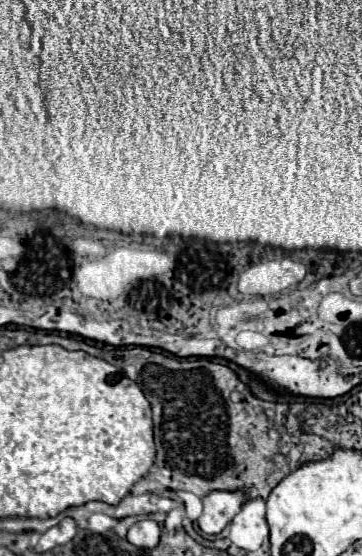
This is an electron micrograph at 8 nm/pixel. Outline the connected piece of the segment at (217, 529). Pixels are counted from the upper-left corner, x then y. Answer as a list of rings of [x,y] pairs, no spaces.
[[[213,491],[203,499],[203,513],[197,519],[199,529],[205,535],[217,535],[225,529],[225,525],[231,521],[233,515],[241,509],[241,493],[229,493],[229,491]]]

